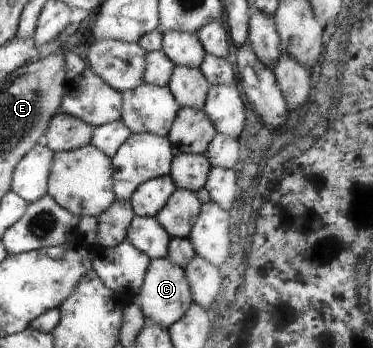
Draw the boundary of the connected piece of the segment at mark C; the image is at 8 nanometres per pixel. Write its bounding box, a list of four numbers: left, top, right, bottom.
[138,258,193,329]

